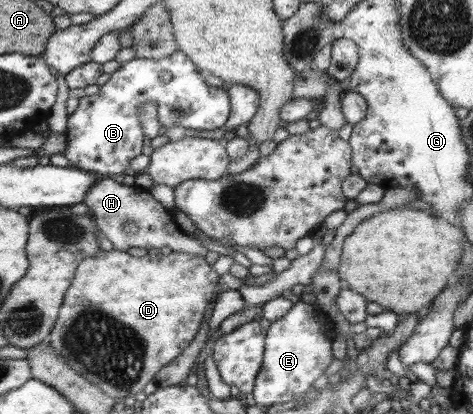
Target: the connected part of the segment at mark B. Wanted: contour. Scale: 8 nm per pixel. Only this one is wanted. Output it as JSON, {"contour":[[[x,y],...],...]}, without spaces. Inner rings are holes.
{"contour":[[[177,50],[162,60],[135,58],[120,63],[98,94],[80,98],[78,109],[67,121],[65,158],[72,168],[94,172],[100,177],[121,179],[130,172],[134,159],[142,154],[142,128],[137,109],[146,101],[158,104],[158,121],[165,129],[175,125],[192,130],[224,128],[232,112],[229,91],[214,88],[205,74]]]}

